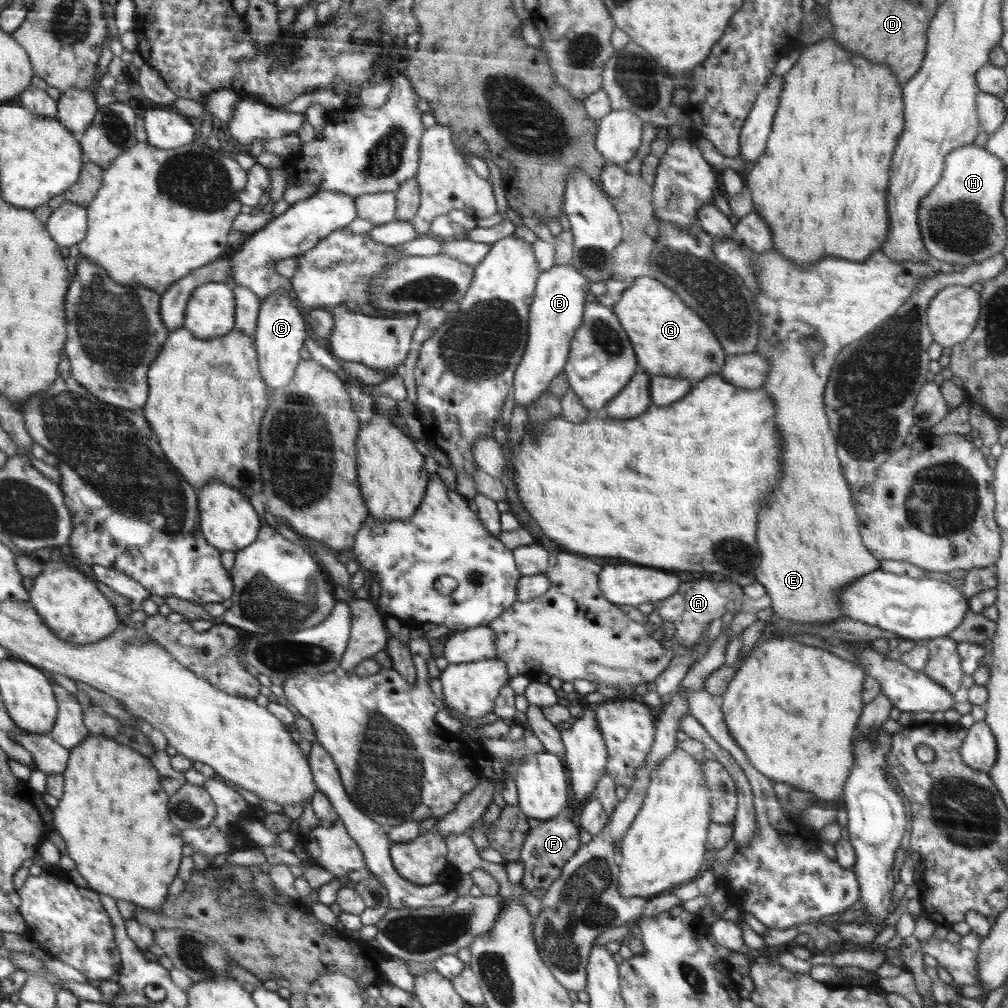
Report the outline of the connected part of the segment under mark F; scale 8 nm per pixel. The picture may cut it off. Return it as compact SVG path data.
M558 816L548 819L538 828L530 830L529 837L521 850L521 861L524 863L524 874L520 884L536 897L542 897L550 885L562 874L562 868L580 849L579 826L576 819L562 820Z

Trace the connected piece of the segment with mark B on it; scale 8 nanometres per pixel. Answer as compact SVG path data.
M555 264L540 273L537 294L529 310L528 345L514 378L515 406L525 408L539 400L548 391L552 380L563 373L571 342L585 321L585 306L589 300L584 298L590 299L597 290L573 264Z

